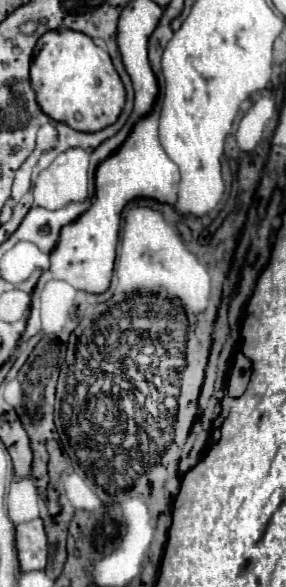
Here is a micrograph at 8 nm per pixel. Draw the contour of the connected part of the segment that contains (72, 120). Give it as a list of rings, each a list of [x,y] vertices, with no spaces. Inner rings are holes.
[[[50,30],[38,38],[40,50],[32,60],[30,76],[32,88],[36,92],[36,100],[44,114],[48,114],[56,122],[64,122],[78,132],[98,132],[116,122],[124,108],[124,84],[118,72],[112,66],[112,60],[106,50],[94,44],[94,40],[76,30]]]

